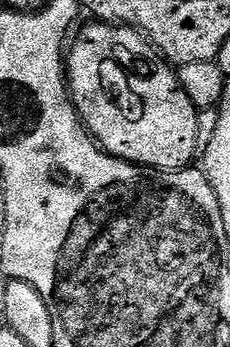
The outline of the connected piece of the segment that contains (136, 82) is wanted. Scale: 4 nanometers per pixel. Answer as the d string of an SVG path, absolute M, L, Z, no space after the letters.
M91 22L83 37L73 44L65 56L67 86L79 119L96 144L107 155L148 170L178 172L186 169L196 159L199 112L180 88L176 69L163 59L155 45L136 29L106 22Z

